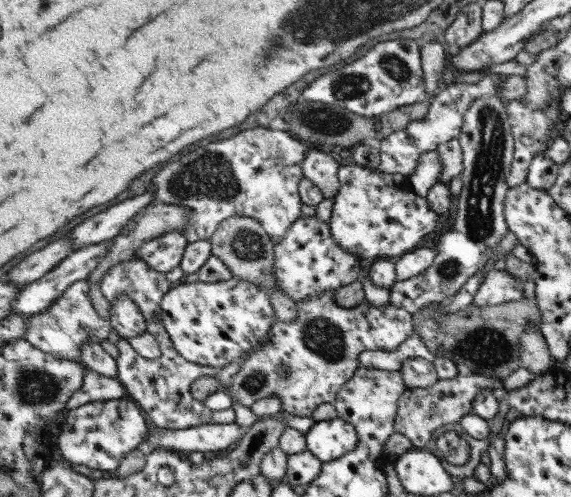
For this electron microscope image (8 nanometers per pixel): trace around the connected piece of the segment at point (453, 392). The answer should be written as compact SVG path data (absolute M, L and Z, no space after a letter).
M461 371L454 379L439 380L432 387L406 389L401 395L399 401L399 411L396 417L396 432L406 434L412 441L414 448L427 448L428 441L434 437L434 431L440 429L442 425L457 424L469 413L471 413L471 405L476 396L486 388L498 389L503 384L499 384L498 377L488 377L482 373L471 373Z

